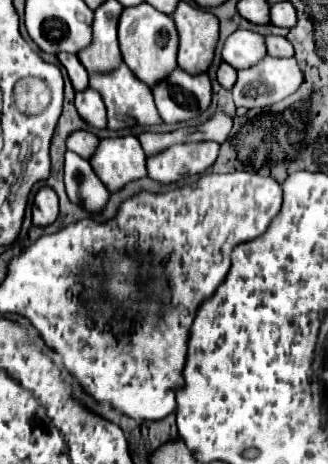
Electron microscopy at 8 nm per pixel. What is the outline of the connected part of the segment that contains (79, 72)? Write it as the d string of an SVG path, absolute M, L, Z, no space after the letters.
M59 54L57 58L65 66L65 70L69 74L69 80L71 80L71 84L75 88L75 92L87 90L89 88L89 76L87 76L87 70L83 68L83 64L79 62L79 58L73 56L73 54Z

